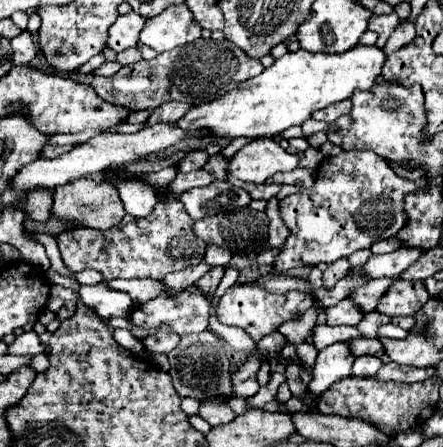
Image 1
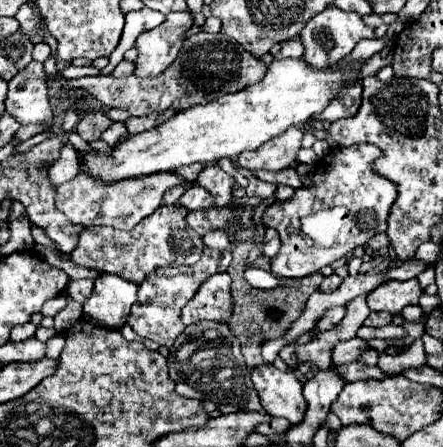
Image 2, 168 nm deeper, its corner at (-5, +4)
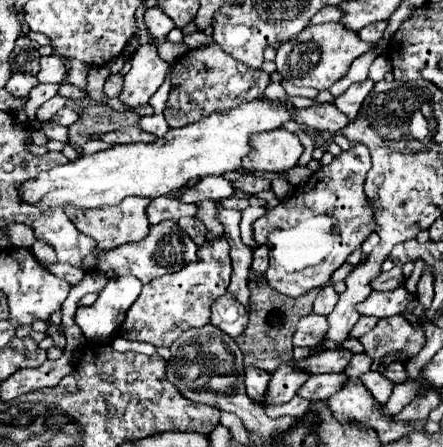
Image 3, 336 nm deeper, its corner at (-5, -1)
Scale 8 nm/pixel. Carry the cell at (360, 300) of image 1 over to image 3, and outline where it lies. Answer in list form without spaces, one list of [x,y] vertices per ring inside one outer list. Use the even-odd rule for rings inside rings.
[[[292,362],[288,364],[282,364],[270,378],[270,388],[266,392],[268,400],[264,400],[262,406],[268,406],[268,404],[286,404],[290,402],[298,388],[308,380],[308,374],[300,372],[300,370],[294,370],[290,366]]]

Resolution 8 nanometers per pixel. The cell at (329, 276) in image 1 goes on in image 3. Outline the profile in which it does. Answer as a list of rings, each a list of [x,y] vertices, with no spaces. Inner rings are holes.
[[[326,284],[326,286],[320,290],[320,294],[316,296],[314,312],[316,312],[316,314],[322,314],[322,316],[328,316],[328,314],[334,310],[336,302],[338,302],[338,294],[334,292],[334,288],[332,288],[330,284]]]

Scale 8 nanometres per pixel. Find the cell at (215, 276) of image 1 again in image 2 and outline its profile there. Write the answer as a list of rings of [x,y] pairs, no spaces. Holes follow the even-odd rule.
[[[224,271],[218,275],[210,275],[210,279],[202,283],[198,295],[194,295],[194,299],[190,299],[190,303],[182,309],[182,323],[188,327],[190,323],[196,323],[200,319],[226,321],[230,313],[230,275]]]

